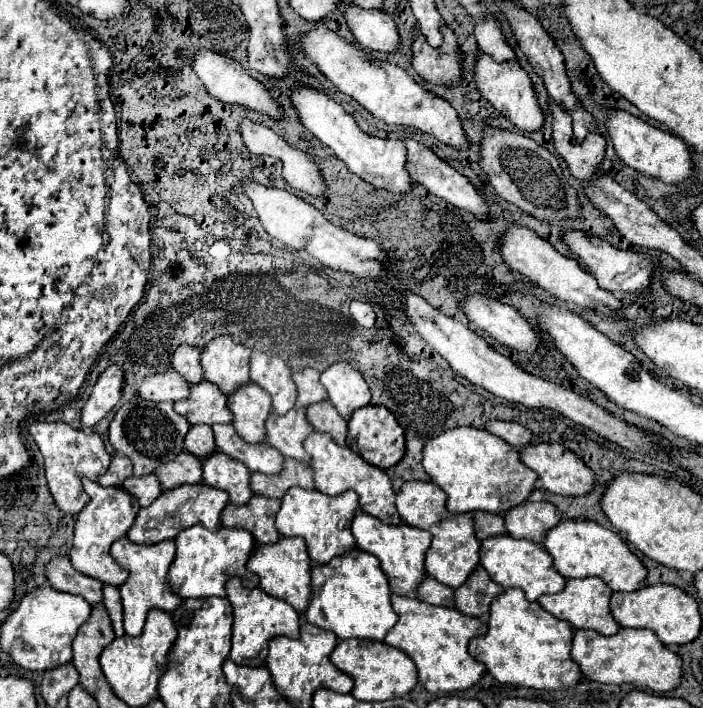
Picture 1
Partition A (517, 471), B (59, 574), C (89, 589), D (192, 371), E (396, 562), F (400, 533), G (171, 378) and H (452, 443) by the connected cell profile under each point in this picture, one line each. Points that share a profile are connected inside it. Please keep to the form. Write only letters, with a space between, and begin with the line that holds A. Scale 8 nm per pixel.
A H
B C
D
E F
G

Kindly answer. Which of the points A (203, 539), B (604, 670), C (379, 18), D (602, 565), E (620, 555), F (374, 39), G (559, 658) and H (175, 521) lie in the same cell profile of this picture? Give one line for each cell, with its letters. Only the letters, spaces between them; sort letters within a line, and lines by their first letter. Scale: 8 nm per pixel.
A
B
C F
D E
G
H

